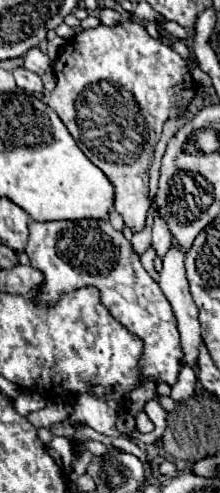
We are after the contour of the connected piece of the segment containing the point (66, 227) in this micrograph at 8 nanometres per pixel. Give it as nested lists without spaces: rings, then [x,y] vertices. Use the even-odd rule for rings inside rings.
[[[61,220],[61,222],[31,222],[29,244],[25,248],[31,266],[43,272],[43,282],[33,298],[37,304],[57,304],[59,298],[77,288],[95,286],[101,294],[101,304],[109,314],[131,330],[143,342],[139,358],[139,380],[131,386],[141,388],[147,382],[165,382],[173,386],[183,368],[183,350],[179,344],[177,322],[169,300],[159,284],[141,266],[139,254],[123,232],[115,230],[109,220]]]

